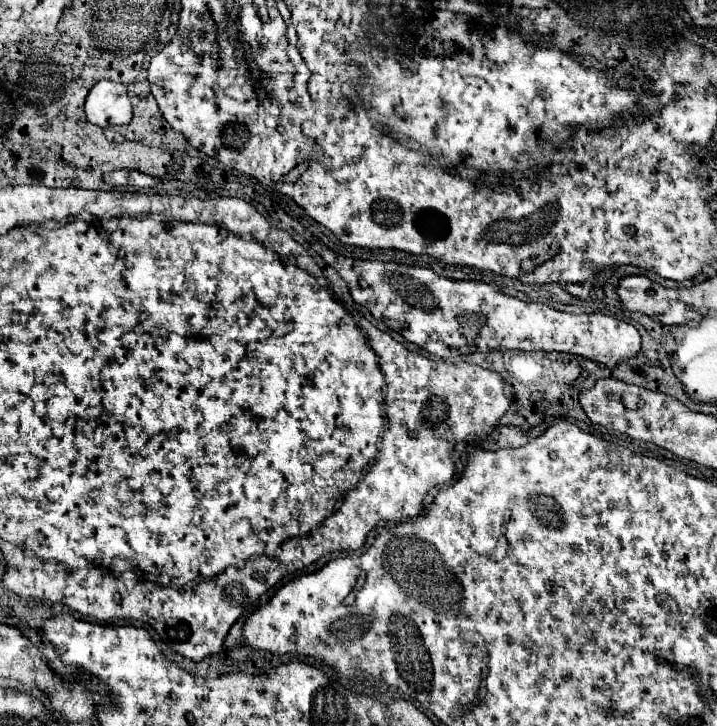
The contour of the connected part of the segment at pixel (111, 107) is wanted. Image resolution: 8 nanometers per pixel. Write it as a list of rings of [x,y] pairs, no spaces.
[[[110,80],[96,82],[86,98],[86,118],[100,128],[128,124],[132,118],[132,104],[126,86]]]

